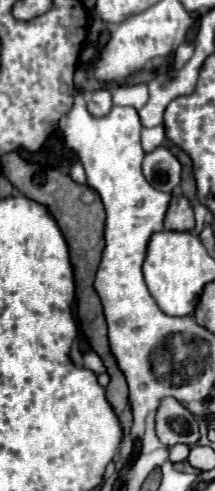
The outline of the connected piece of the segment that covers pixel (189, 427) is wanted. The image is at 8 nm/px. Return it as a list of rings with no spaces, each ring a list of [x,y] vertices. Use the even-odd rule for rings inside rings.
[[[173,396],[161,400],[155,412],[155,432],[165,446],[187,444],[191,446],[199,438],[199,428],[193,414]]]

